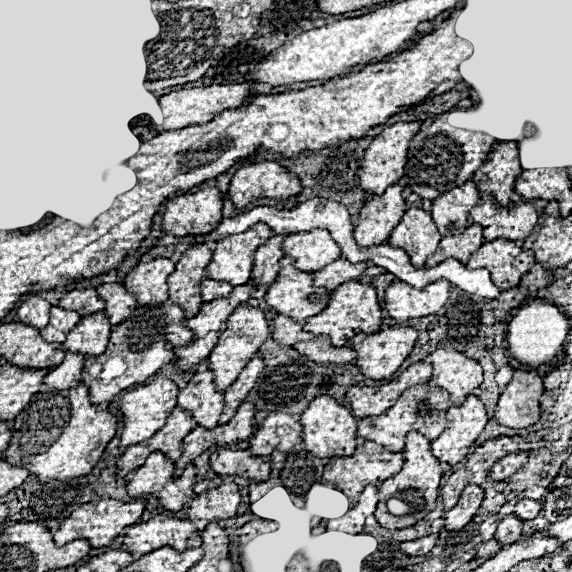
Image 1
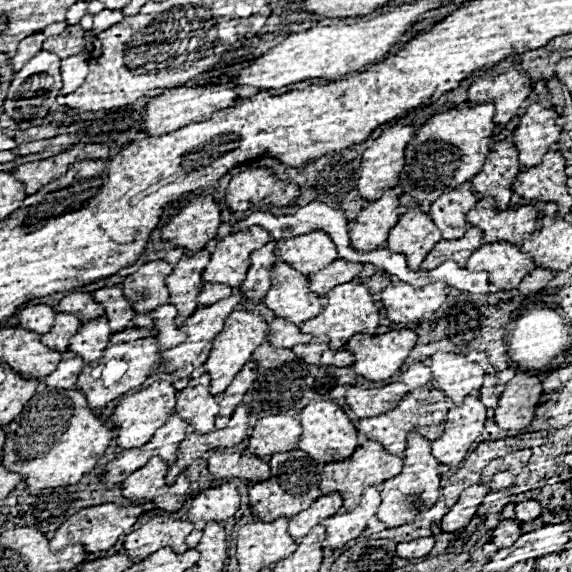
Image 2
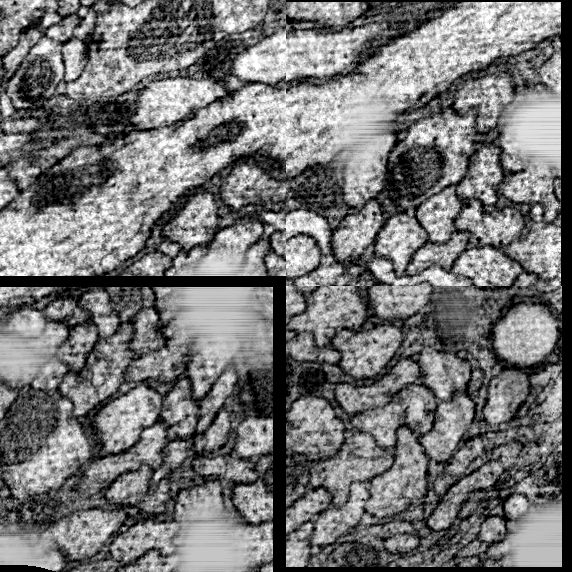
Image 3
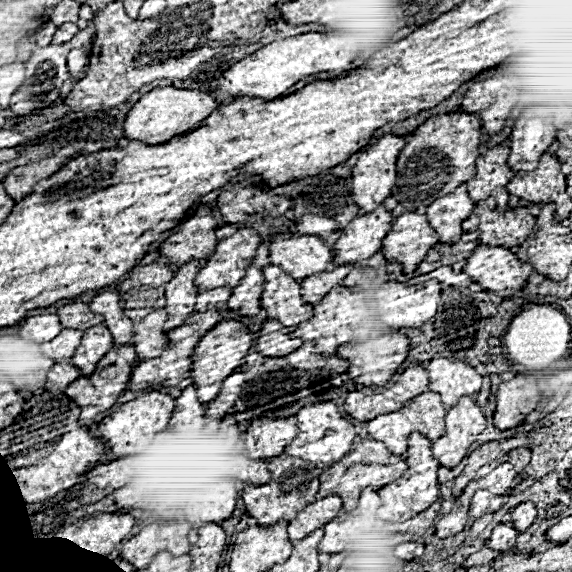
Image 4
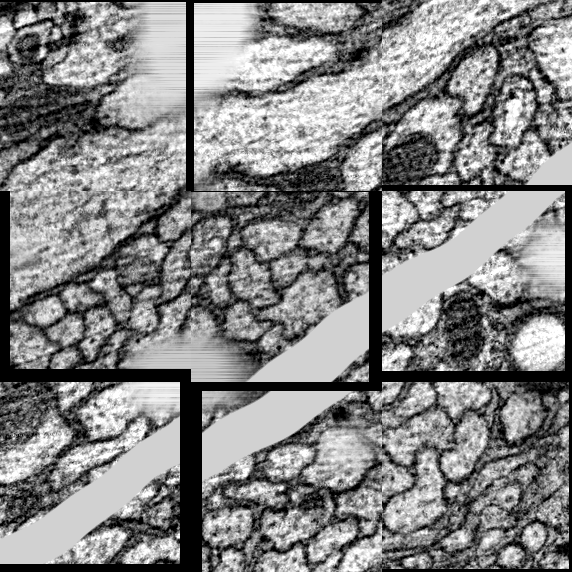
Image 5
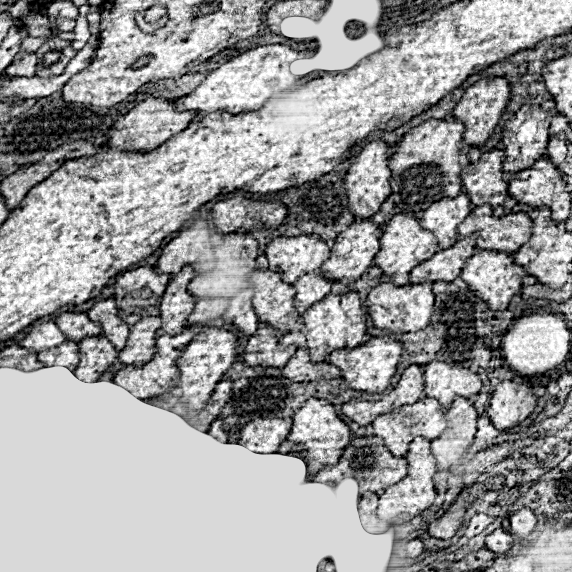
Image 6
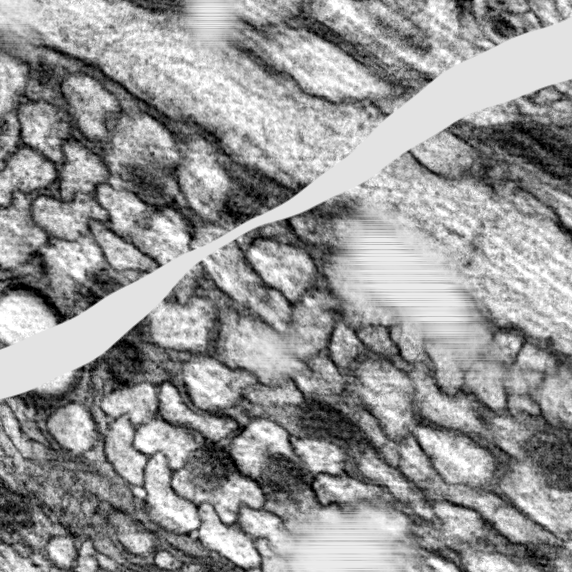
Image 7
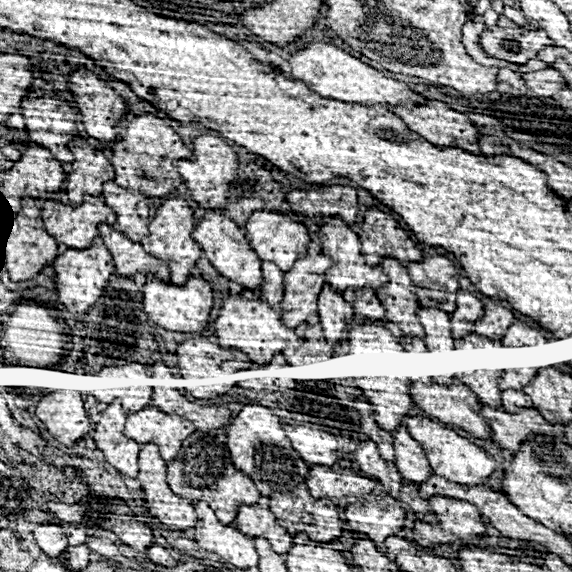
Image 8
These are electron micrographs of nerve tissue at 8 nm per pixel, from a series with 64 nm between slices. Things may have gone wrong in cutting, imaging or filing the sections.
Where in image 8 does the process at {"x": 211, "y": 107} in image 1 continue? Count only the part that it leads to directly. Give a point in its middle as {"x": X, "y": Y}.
{"x": 442, "y": 126}

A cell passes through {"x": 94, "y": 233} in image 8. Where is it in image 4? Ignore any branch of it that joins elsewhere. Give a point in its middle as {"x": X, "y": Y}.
{"x": 508, "y": 229}

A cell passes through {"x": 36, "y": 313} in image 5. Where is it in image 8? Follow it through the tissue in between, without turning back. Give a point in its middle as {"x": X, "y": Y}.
{"x": 518, "y": 335}

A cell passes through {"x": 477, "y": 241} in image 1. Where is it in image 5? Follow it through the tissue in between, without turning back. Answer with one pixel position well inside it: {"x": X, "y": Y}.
{"x": 431, "y": 235}

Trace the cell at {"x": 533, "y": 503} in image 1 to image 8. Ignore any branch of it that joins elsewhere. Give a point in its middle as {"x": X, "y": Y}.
{"x": 50, "y": 539}

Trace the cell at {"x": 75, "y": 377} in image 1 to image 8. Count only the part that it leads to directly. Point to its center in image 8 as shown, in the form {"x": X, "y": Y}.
{"x": 513, "y": 400}

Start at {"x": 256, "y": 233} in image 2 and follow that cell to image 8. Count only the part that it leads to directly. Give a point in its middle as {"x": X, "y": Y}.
{"x": 337, "y": 241}

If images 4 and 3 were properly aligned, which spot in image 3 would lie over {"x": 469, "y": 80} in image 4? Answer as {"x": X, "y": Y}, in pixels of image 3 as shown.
{"x": 457, "y": 82}

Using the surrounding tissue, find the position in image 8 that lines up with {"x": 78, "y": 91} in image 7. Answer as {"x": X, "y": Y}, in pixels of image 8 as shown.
{"x": 80, "y": 86}

